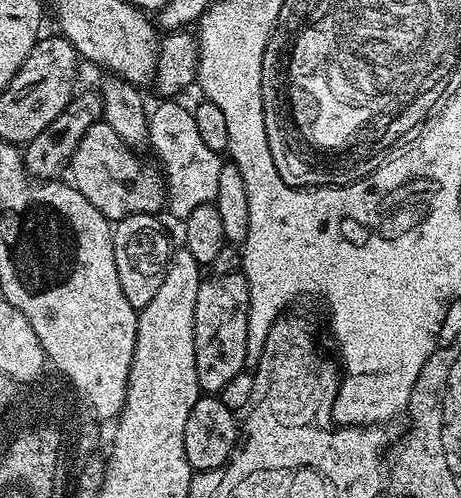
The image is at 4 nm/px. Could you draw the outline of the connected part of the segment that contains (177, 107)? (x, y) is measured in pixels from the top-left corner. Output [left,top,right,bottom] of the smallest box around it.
[147,100,225,220]

